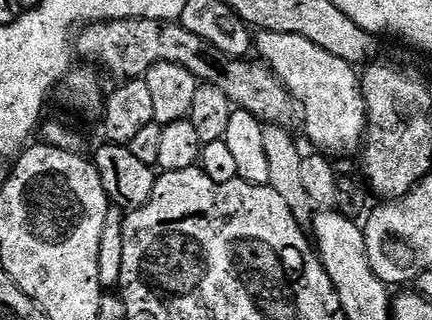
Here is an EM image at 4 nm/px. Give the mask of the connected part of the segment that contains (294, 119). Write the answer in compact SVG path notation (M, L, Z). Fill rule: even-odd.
M124 19L123 21L98 21L94 25L85 26L82 33L76 37L76 53L83 57L83 62L103 65L112 76L117 79L142 79L150 66L160 63L176 63L184 67L184 71L192 71L192 75L199 83L216 87L230 100L231 106L248 111L256 115L264 123L277 123L291 131L297 130L303 124L304 118L299 110L298 103L286 86L279 81L278 76L271 71L270 66L261 60L239 59L237 57L223 57L216 47L212 47L200 35L192 35L178 21L157 21L156 19Z

